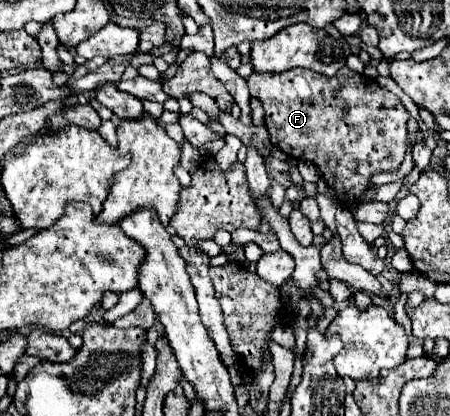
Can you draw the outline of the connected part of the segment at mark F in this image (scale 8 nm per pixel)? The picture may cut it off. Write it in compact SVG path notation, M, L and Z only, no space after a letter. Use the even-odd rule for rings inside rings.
M296 67L280 75L252 73L248 89L250 95L260 99L264 107L264 125L270 133L270 141L286 155L296 155L298 159L316 165L326 185L336 191L336 201L340 205L356 205L370 187L368 183L374 173L398 171L404 161L408 111L394 93L364 75L350 71L348 67L342 67L334 77L316 75L316 71L308 71L304 67Z

